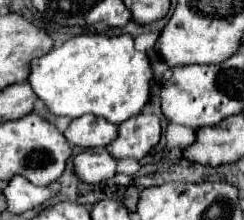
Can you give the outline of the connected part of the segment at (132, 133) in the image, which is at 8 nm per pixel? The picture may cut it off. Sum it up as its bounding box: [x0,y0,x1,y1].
[106,85,163,161]

